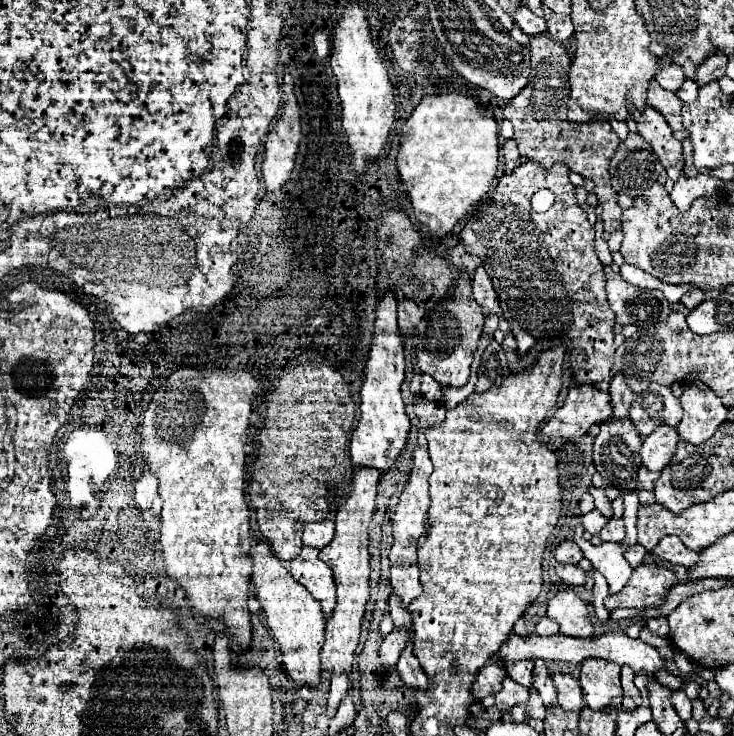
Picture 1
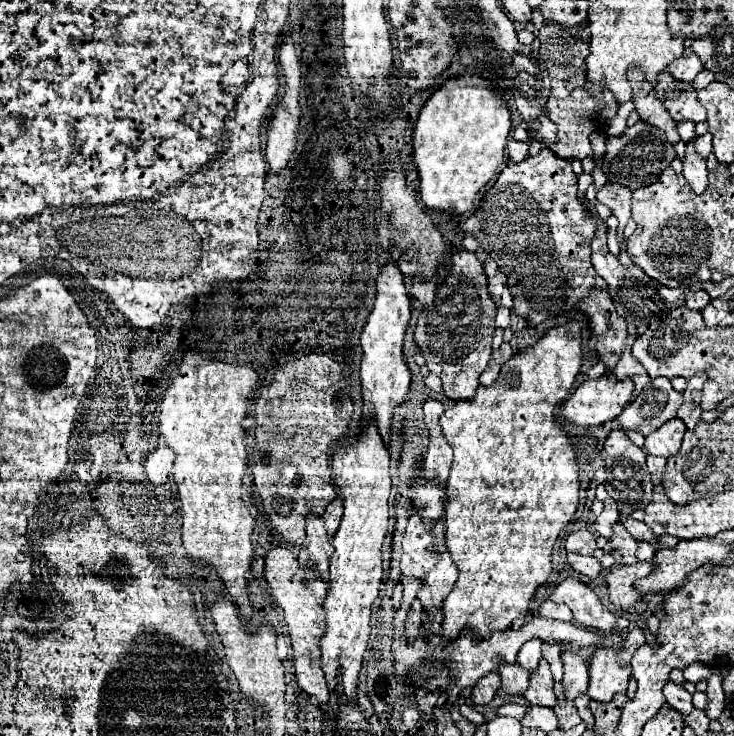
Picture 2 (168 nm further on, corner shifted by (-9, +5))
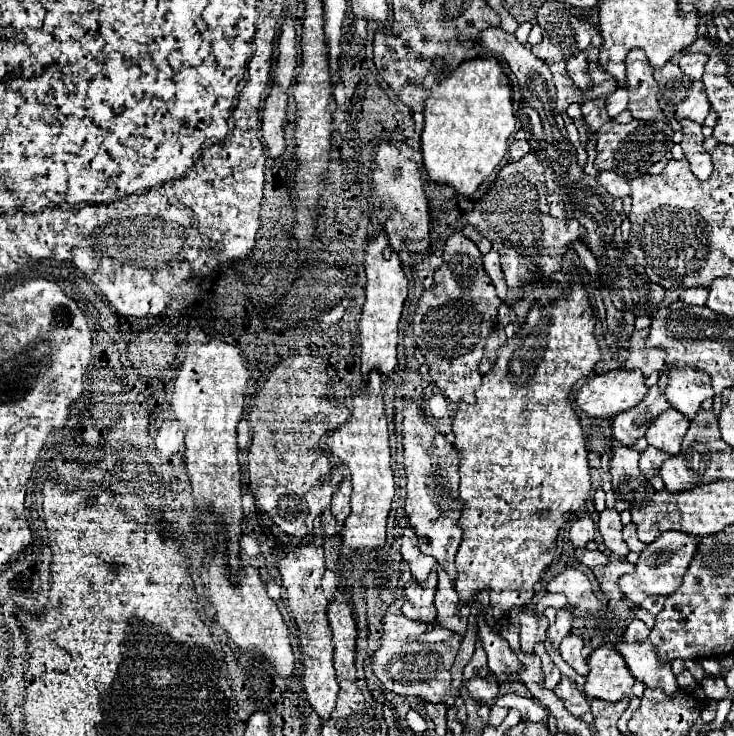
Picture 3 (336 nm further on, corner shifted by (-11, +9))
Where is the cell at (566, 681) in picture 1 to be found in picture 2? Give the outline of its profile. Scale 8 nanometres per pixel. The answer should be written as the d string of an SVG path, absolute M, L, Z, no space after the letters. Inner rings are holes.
M563 651L561 659L563 659L563 665L565 665L565 677L563 677L561 683L565 685L567 699L573 701L577 695L587 693L587 685L589 685L587 663L577 653L571 653L571 651Z

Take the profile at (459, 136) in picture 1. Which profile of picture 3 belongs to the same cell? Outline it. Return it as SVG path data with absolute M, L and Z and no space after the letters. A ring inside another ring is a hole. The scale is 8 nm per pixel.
M495 57L463 61L447 79L437 83L439 69L441 63L437 63L435 73L429 73L425 79L431 95L427 97L423 109L423 165L429 181L453 187L459 195L471 197L507 153L507 139L515 131L511 87Z

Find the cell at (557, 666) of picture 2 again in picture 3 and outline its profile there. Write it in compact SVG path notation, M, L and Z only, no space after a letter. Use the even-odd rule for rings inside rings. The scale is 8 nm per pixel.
M563 609L557 613L557 621L553 625L549 625L547 629L547 639L551 641L551 645L557 649L559 643L567 637L567 633L571 631L571 623L573 623L573 613Z

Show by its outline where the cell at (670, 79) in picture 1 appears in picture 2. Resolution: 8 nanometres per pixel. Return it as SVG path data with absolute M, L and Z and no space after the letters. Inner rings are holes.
M685 49L685 53L677 61L673 61L667 69L675 79L691 83L697 77L697 73L703 69L703 65L701 59L691 49Z

